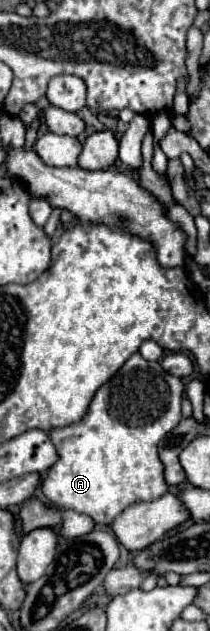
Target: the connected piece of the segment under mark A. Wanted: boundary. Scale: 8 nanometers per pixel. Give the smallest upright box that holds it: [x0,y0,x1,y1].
[41,352,183,526]

